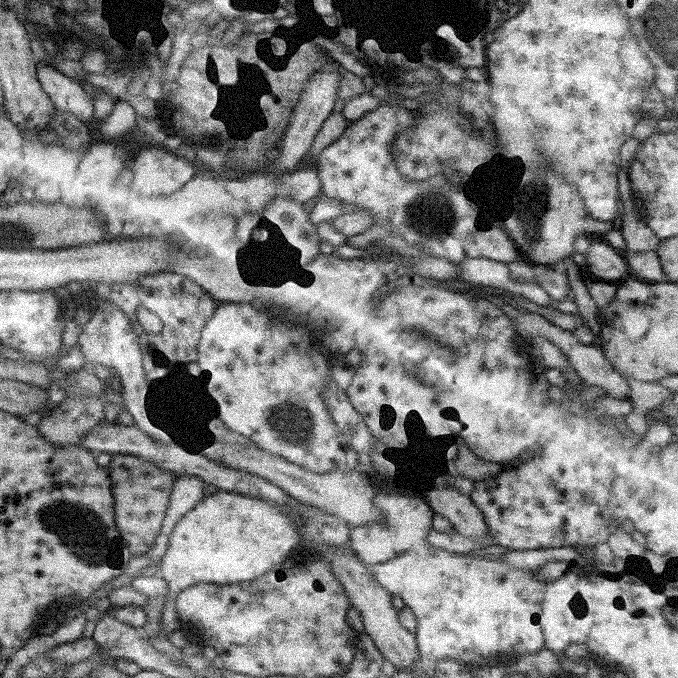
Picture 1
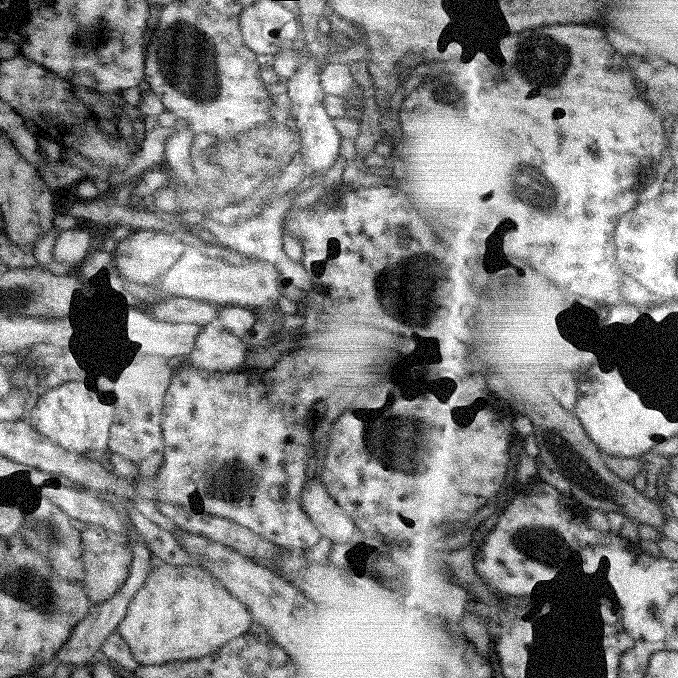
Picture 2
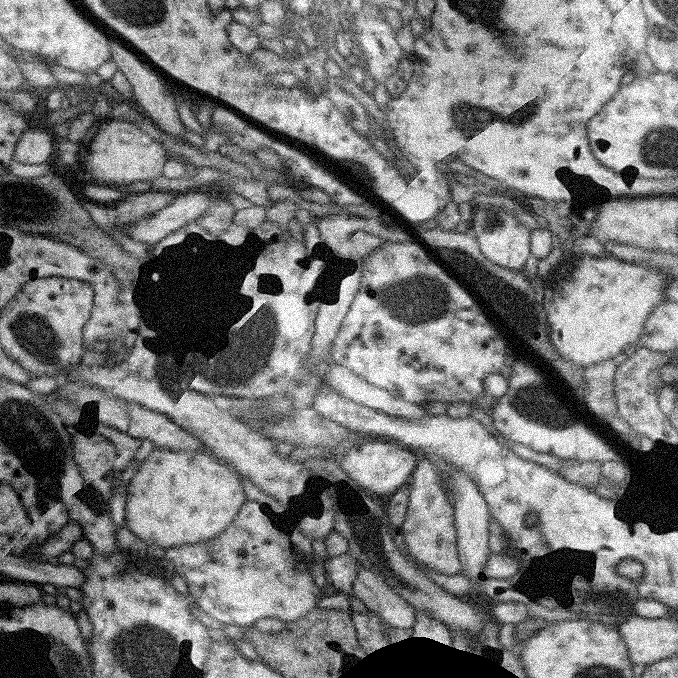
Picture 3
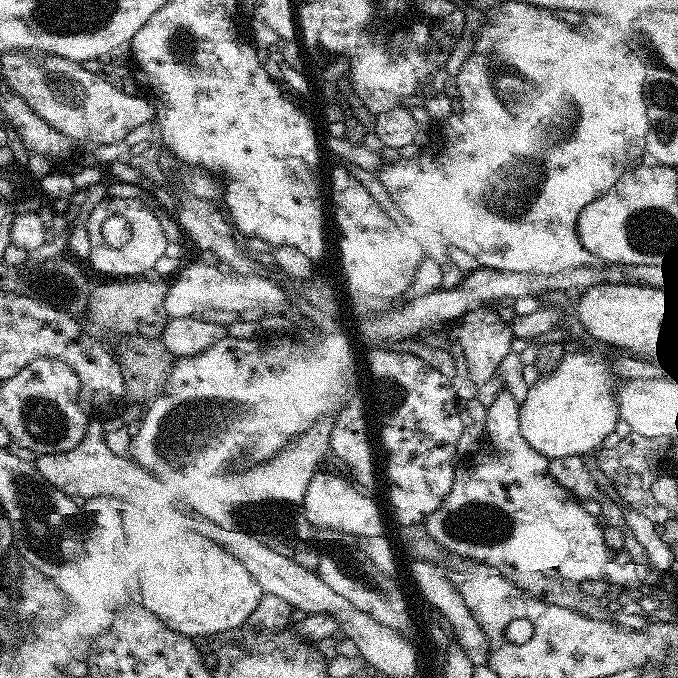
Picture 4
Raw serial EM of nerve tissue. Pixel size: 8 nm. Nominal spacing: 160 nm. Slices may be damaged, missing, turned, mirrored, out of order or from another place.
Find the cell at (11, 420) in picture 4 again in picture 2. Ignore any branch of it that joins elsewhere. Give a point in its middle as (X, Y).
(80, 416)

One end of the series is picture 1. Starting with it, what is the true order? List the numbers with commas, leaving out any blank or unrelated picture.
1, 2, 3, 4

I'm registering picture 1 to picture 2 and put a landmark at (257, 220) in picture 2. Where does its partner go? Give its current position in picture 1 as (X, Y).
(270, 141)

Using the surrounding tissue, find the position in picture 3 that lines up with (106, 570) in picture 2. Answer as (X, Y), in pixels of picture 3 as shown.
(84, 470)

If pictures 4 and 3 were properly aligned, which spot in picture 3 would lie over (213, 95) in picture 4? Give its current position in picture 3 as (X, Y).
(173, 40)

